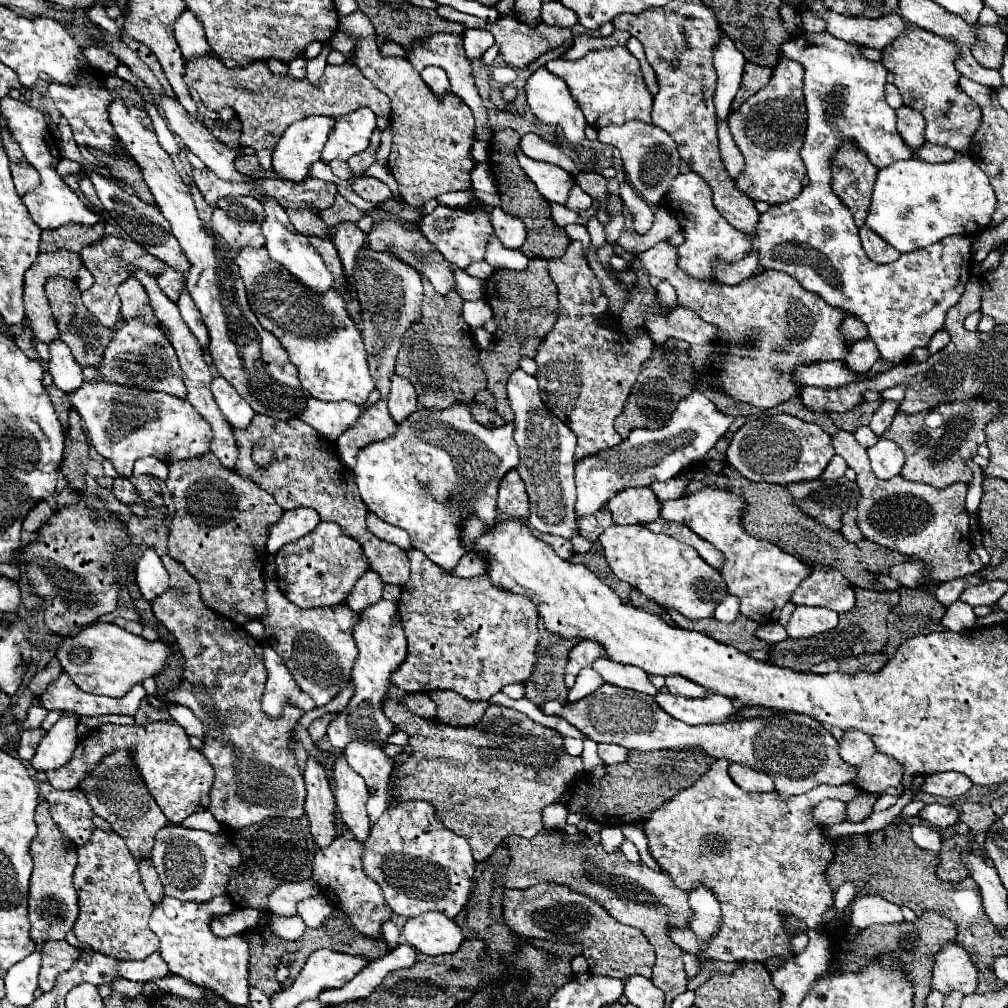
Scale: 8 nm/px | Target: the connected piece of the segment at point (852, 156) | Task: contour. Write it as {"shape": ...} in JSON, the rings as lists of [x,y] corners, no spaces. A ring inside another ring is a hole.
{"shape":[[[846,143],[834,157],[832,189],[842,199],[842,203],[848,205],[858,227],[864,225],[876,175],[878,169],[854,145]]]}

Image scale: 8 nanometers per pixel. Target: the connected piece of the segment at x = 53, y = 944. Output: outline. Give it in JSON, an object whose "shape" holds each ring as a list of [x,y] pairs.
{"shape":[[[46,941],[46,943],[44,943],[44,949],[40,951],[40,955],[42,955],[40,977],[44,979],[44,991],[52,989],[54,979],[56,979],[60,973],[68,971],[68,969],[78,961],[80,951],[82,951],[82,949],[72,947],[72,945],[66,943],[66,941]]]}

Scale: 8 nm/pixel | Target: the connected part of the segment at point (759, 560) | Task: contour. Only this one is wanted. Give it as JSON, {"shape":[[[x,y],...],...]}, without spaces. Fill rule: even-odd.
{"shape":[[[704,489],[688,497],[664,501],[660,517],[688,525],[694,533],[698,533],[702,539],[710,541],[718,551],[724,553],[726,565],[722,569],[722,577],[728,585],[728,593],[740,599],[742,615],[764,625],[766,621],[778,621],[780,609],[790,601],[790,595],[800,587],[810,569],[774,543],[750,537],[740,525],[742,511],[744,501],[738,495],[720,489]]]}

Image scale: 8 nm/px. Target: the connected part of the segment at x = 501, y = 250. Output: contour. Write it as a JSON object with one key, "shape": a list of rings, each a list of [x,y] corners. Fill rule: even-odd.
{"shape":[[[496,235],[490,237],[484,259],[494,269],[514,269],[514,271],[524,271],[530,261],[520,249],[506,249],[502,243],[498,243]]]}

